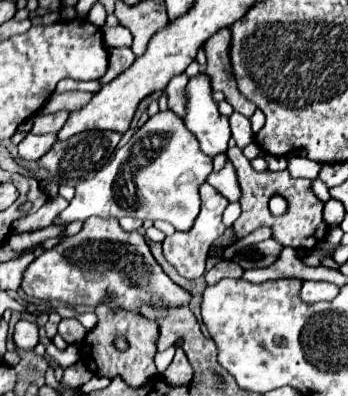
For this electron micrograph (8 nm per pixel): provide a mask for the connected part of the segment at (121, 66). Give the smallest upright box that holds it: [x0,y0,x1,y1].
[100,49,134,85]

